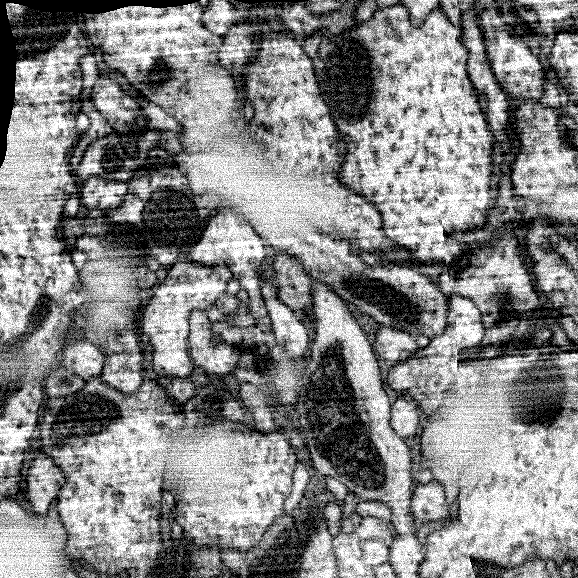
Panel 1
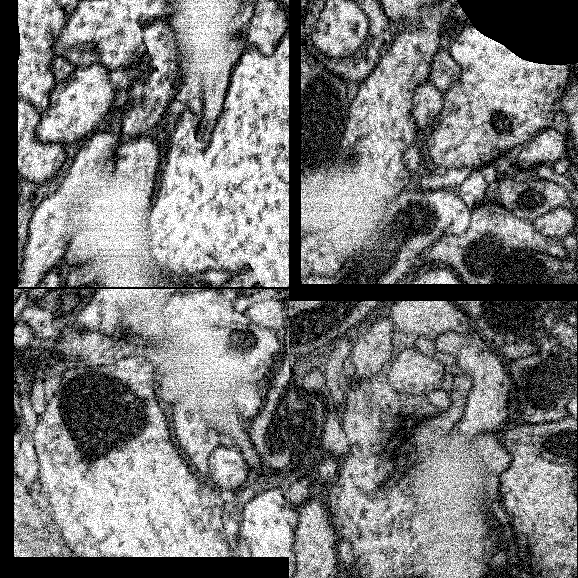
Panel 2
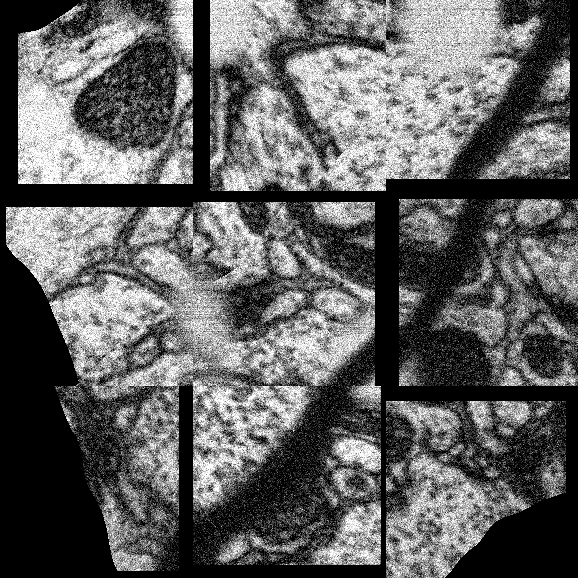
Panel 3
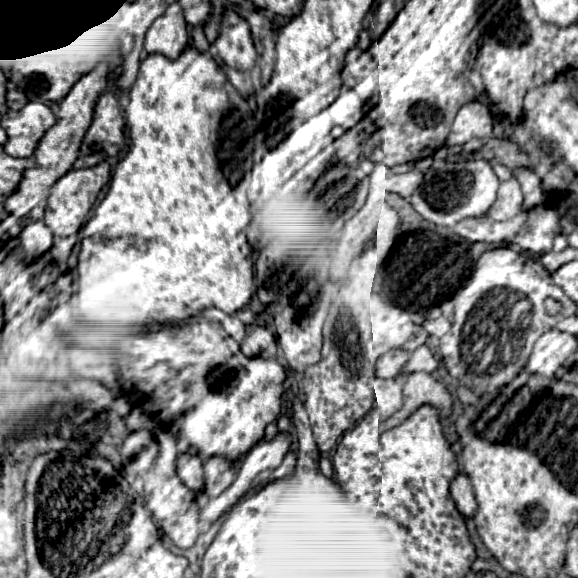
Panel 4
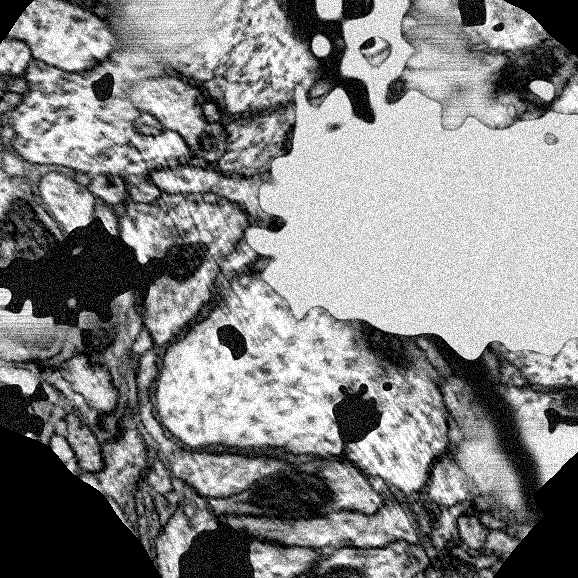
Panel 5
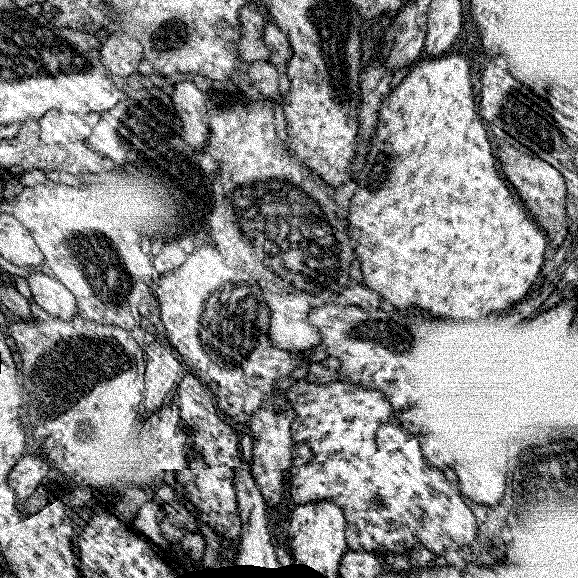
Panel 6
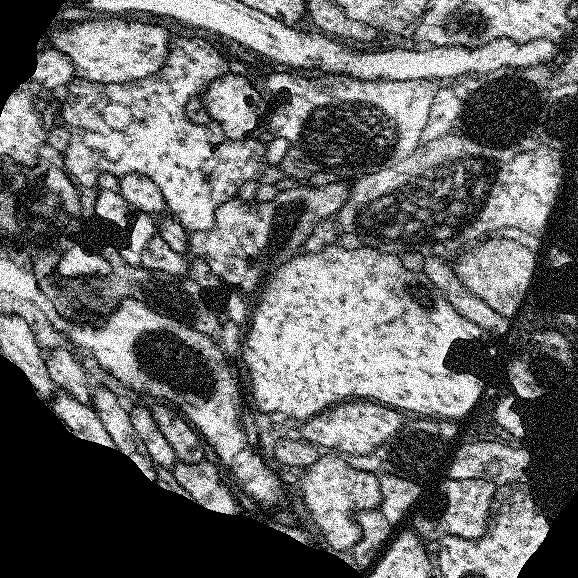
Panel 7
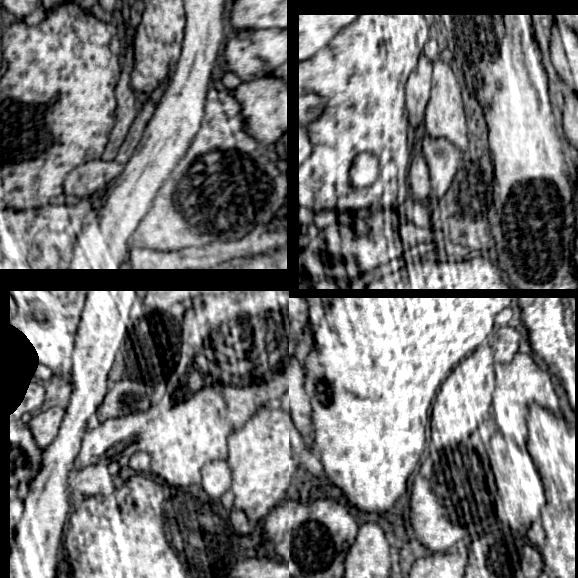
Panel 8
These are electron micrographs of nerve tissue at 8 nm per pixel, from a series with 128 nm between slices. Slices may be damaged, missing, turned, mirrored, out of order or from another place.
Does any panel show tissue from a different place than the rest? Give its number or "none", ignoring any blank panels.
none

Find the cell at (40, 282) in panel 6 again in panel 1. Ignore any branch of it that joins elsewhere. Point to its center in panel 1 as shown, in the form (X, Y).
(82, 358)

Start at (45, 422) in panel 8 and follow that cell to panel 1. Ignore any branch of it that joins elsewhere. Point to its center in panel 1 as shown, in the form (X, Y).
(98, 194)

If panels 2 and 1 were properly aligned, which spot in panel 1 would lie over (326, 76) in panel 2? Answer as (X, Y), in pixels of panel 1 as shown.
(346, 55)

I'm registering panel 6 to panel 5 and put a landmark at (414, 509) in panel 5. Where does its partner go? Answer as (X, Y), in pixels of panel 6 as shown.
(483, 29)

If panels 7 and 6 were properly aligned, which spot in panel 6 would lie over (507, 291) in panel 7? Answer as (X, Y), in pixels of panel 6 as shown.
(333, 128)

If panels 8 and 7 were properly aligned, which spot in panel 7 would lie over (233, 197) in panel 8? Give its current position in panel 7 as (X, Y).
(345, 142)

